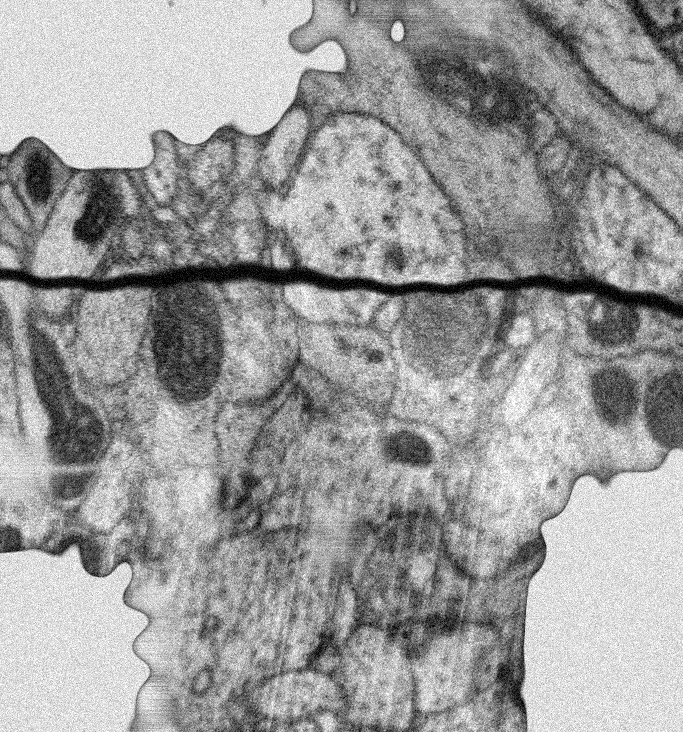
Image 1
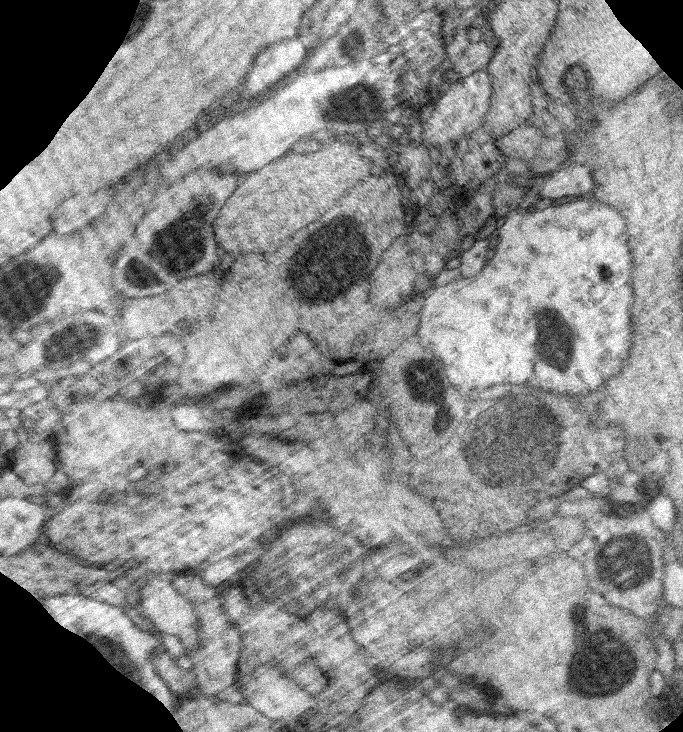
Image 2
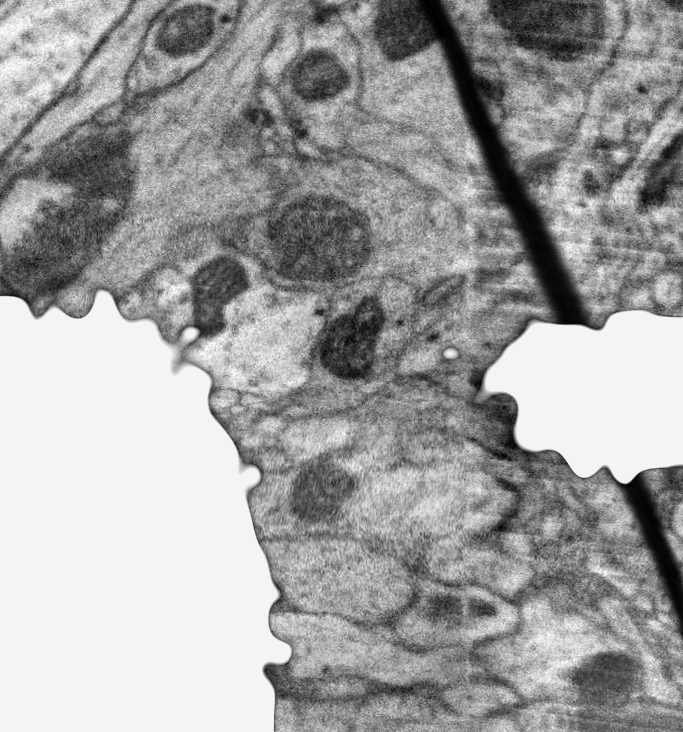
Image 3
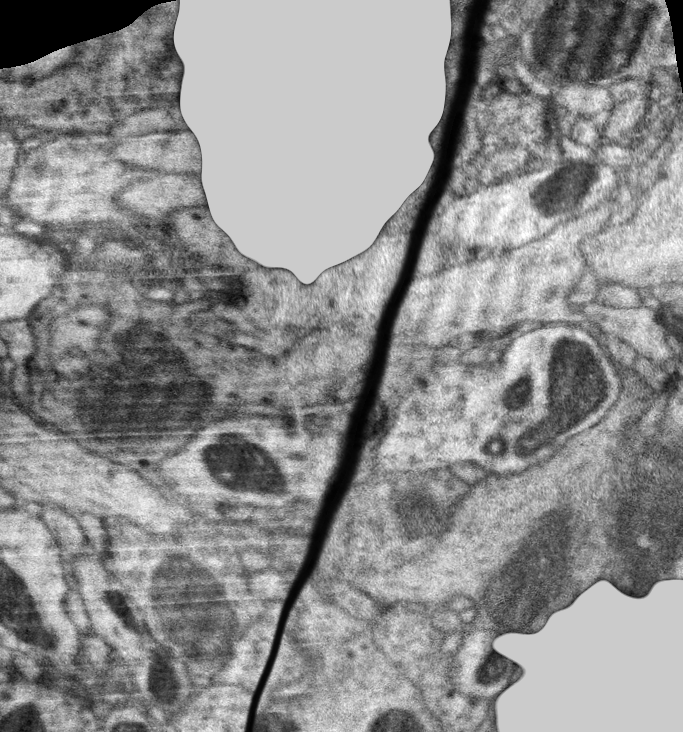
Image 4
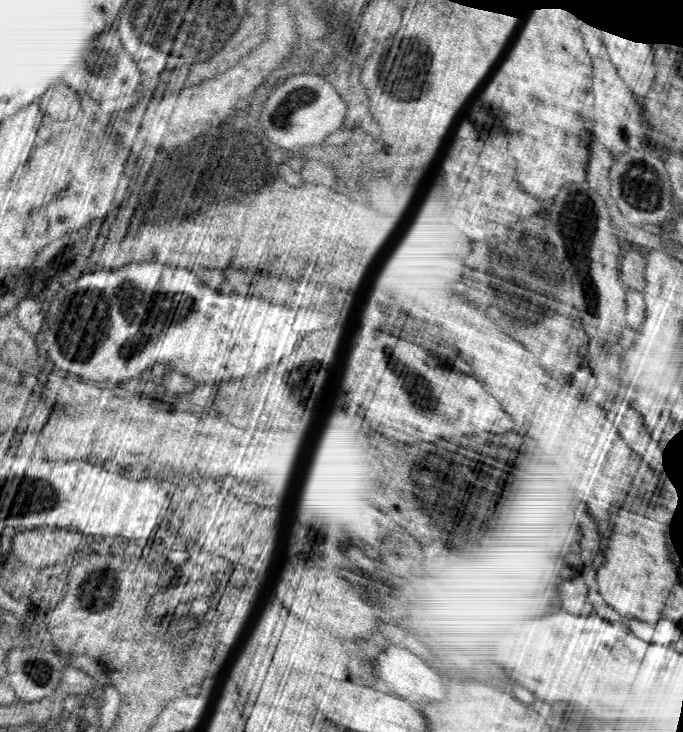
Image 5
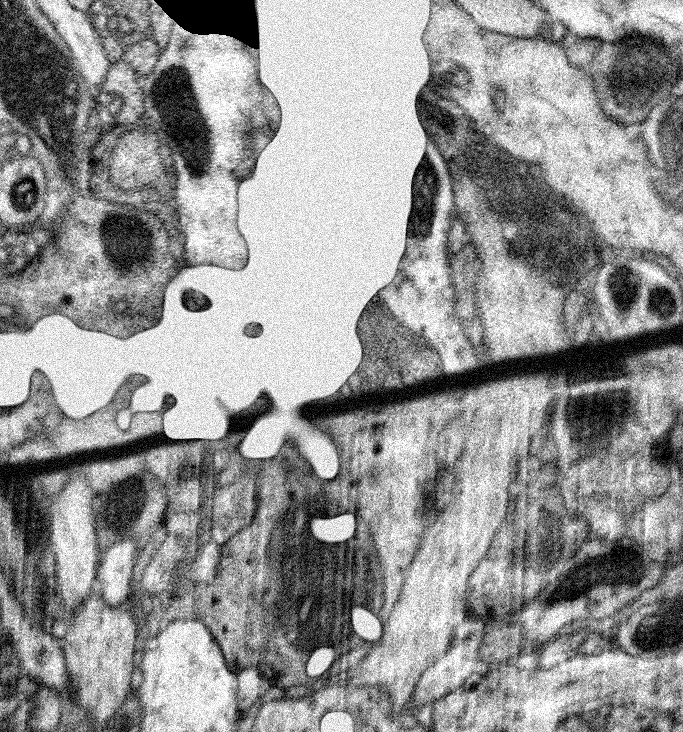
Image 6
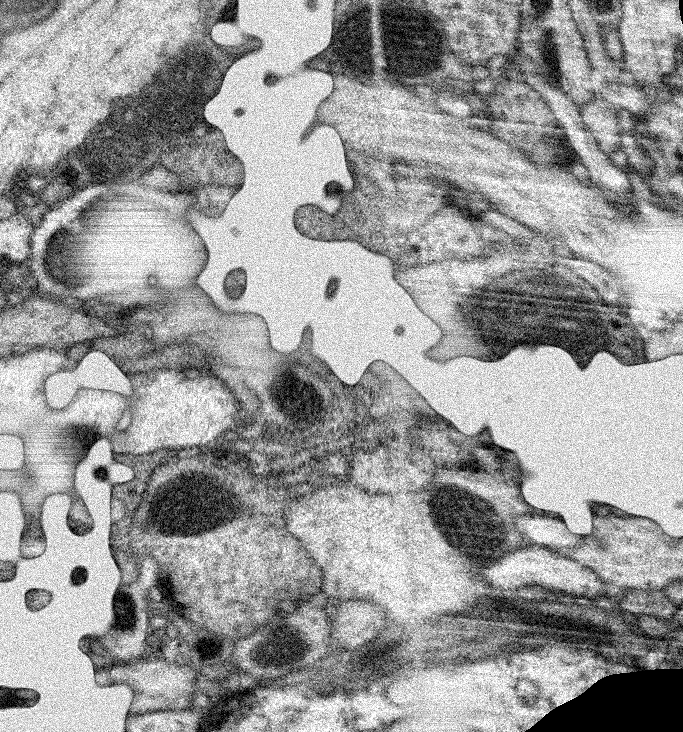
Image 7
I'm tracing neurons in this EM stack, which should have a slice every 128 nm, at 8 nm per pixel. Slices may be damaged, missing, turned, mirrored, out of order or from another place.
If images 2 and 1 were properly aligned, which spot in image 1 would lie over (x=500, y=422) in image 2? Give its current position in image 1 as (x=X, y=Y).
(x=421, y=324)

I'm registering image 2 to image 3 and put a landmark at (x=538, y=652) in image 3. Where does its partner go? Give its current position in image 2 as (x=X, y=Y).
(x=72, y=284)

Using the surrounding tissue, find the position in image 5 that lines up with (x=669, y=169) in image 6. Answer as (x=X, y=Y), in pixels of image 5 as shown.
(x=194, y=48)

